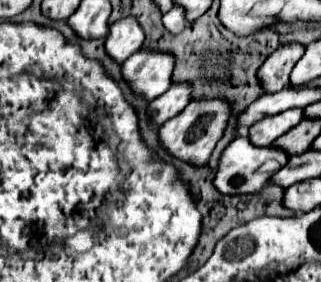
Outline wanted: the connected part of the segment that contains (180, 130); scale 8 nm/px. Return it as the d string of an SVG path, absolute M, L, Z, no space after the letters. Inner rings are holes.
M202 100L202 102L190 102L178 116L168 120L160 130L158 130L158 142L160 146L174 158L188 162L192 166L206 166L212 148L220 140L226 122L228 122L228 104L224 100Z

